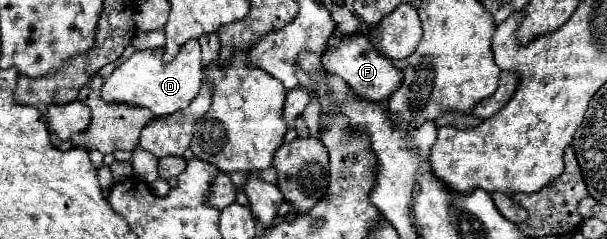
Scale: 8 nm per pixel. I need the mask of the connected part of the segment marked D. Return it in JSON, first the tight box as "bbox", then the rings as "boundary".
{"bbox":[102,48,202,116],"boundary":[[[162,48],[136,50],[104,82],[102,98],[106,102],[126,102],[150,108],[154,116],[166,116],[186,108],[202,86],[202,66],[196,62],[162,62]]]}

